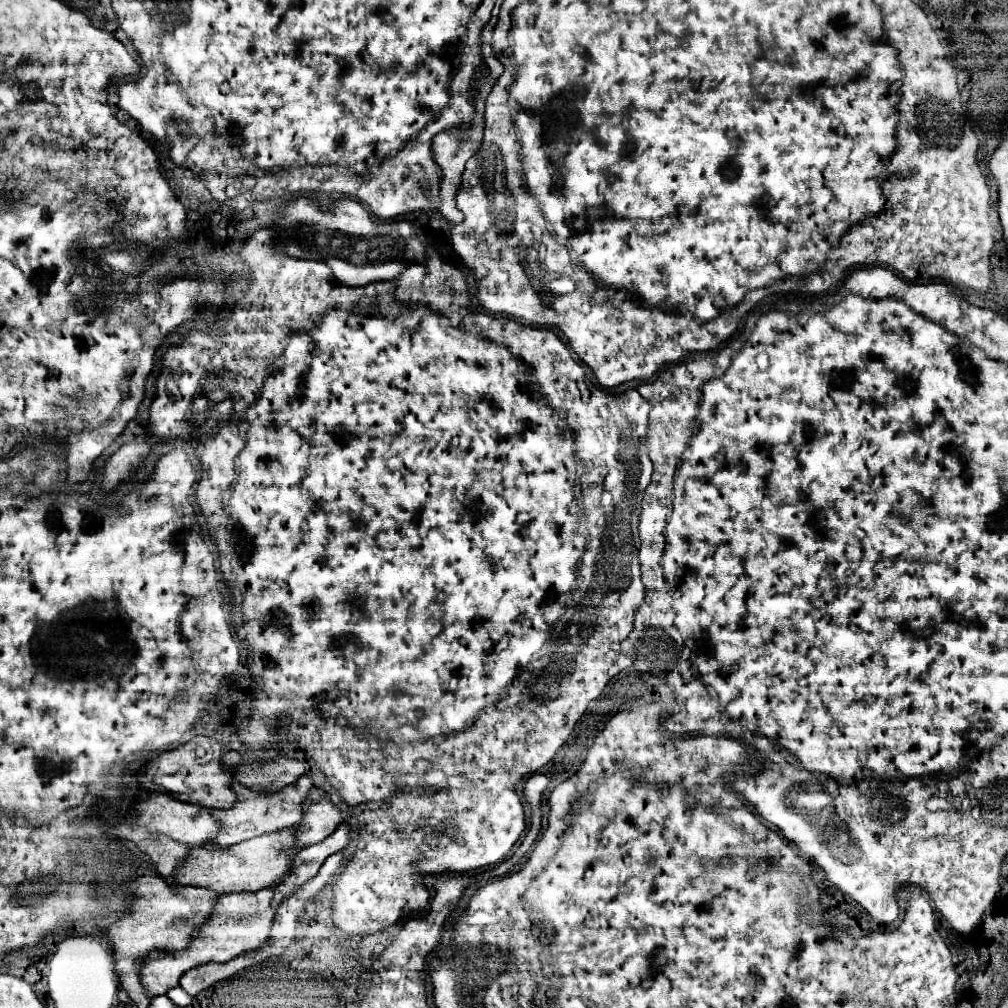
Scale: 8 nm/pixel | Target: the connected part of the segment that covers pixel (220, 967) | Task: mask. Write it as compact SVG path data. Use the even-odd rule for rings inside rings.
M203 964L203 966L195 966L193 970L187 970L181 976L181 988L189 996L195 996L197 992L213 986L215 982L225 980L225 970L227 970L227 964L213 964L213 966Z

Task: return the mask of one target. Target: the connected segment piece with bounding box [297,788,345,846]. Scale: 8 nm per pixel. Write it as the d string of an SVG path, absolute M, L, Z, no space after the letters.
M319 788L309 790L309 800L305 802L305 818L301 822L301 832L299 832L299 842L301 846L317 844L325 840L343 820L343 812L329 800L329 794Z

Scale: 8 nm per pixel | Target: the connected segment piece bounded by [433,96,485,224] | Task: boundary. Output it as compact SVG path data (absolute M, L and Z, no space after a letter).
M473 96L473 106L475 106L475 116L473 116L473 122L465 128L459 128L457 132L455 130L447 130L447 132L439 132L435 138L433 138L433 158L435 158L435 164L441 168L443 172L443 178L441 178L441 186L439 186L439 212L453 224L461 222L463 220L463 214L457 210L455 206L455 192L459 190L459 184L461 184L461 174L465 170L465 162L475 154L475 150L479 148L481 144L481 138L483 138L483 98L485 96Z

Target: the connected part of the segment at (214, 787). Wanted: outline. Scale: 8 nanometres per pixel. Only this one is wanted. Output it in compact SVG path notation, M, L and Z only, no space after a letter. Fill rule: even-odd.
M195 736L187 744L175 750L163 752L159 758L151 760L145 766L139 778L139 784L147 790L155 790L155 784L157 784L159 792L167 792L183 802L201 804L207 808L231 808L233 804L237 804L237 796L231 788L235 772L231 768L225 768L223 756L225 756L225 750L217 740Z

